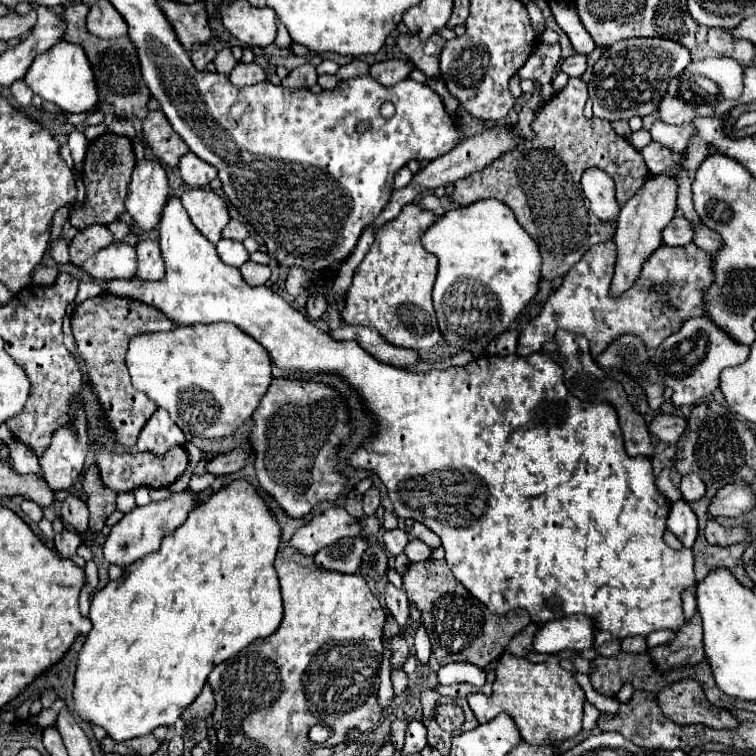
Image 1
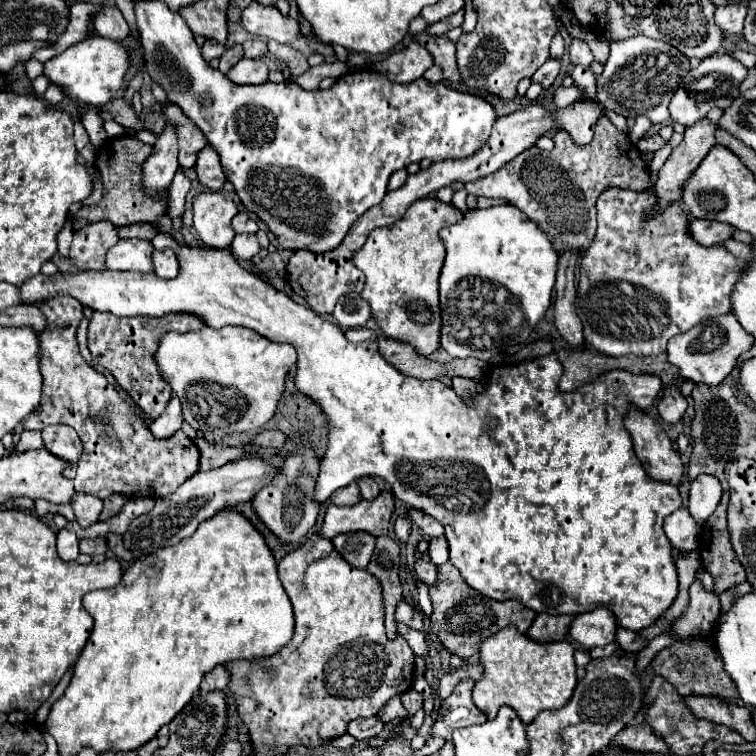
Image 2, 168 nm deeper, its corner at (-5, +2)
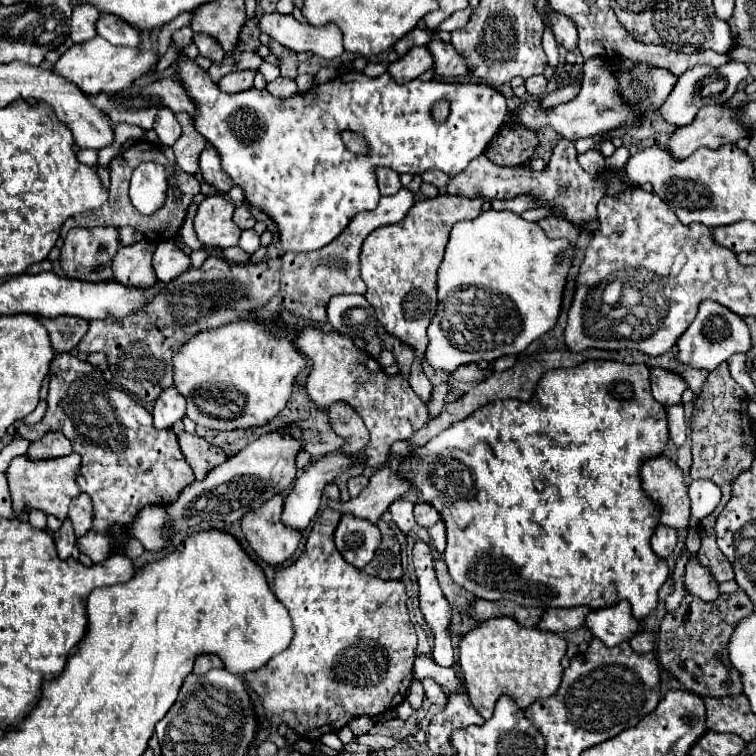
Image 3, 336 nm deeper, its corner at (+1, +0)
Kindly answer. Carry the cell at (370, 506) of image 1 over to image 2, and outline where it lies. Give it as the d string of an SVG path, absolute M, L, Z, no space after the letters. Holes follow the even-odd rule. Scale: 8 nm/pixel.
M360 477L356 483L358 483L360 495L364 499L372 499L372 497L376 497L380 493L380 487L378 487L378 483L372 477Z

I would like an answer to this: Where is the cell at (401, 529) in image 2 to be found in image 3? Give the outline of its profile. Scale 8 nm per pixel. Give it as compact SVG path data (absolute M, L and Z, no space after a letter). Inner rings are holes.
M398 499L398 501L394 501L392 505L390 505L390 515L392 515L392 519L394 519L394 523L398 525L398 529L402 531L402 533L410 533L414 527L416 527L416 521L414 521L414 515L412 515L412 507L414 507L414 503L412 501L408 501L408 499Z

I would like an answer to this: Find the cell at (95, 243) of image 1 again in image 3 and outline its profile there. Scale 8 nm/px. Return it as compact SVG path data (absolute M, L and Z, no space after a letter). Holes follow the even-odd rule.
M74 227L68 231L68 235L64 239L64 247L62 247L62 255L60 255L62 271L68 277L84 279L84 281L112 279L110 263L112 263L112 257L116 255L118 247L120 247L120 241L118 241L118 229L116 227L94 227L94 229Z

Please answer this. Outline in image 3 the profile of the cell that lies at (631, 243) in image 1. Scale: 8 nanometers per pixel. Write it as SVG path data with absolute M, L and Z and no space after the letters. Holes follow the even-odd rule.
M706 105L698 111L694 123L686 127L678 127L666 149L674 155L674 159L690 157L698 147L718 149L728 143L736 143L746 137L746 129L734 119L732 109L724 109L722 105Z

